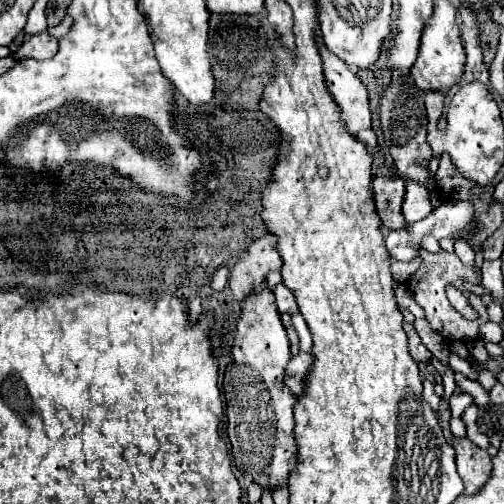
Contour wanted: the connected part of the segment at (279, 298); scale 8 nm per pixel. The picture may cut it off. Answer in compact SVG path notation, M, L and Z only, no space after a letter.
M282 283L274 287L274 295L276 295L276 305L278 305L278 313L296 313L296 299L294 295L288 291L288 287L284 287Z

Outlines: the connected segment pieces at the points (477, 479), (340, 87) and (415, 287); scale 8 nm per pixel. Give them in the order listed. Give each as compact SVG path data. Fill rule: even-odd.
M454 437L458 475L464 481L464 495L476 493L492 473L492 461L486 449L474 445L468 437Z
M318 37L318 45L320 45L320 55L324 59L326 85L342 111L348 131L354 133L368 147L378 147L376 135L370 125L370 107L368 107L366 85L358 79L358 75L354 75L346 67L346 63L342 63L342 59L338 59L336 55L326 51L322 37Z
M418 247L418 255L422 257L422 263L420 263L420 269L408 279L408 289L412 287L412 295L416 297L416 303L424 309L426 313L426 321L430 323L430 327L444 337L444 341L448 343L454 343L454 341L476 341L480 337L480 331L478 327L482 323L488 321L488 313L486 313L486 305L482 303L482 299L474 293L466 293L470 303L474 305L474 309L480 313L480 319L478 321L466 321L452 305L450 301L446 299L446 285L454 285L459 280L465 279L472 284L479 284L481 282L482 273L480 267L474 263L472 267L464 265L456 253L446 253L446 251L440 251L440 253L428 253L426 249Z

